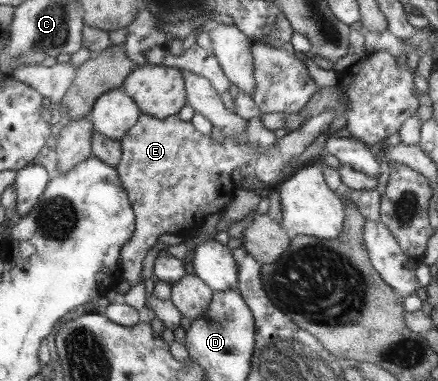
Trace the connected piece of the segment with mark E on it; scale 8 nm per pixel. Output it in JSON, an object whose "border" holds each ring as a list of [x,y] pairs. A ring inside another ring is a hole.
{"border":[[[142,114],[128,134],[120,138],[121,163],[116,166],[122,172],[122,184],[134,200],[133,212],[138,212],[138,232],[134,240],[121,249],[121,276],[130,286],[142,279],[143,261],[147,251],[158,242],[163,233],[191,236],[202,228],[211,214],[221,215],[229,208],[237,188],[230,180],[232,172],[252,163],[260,149],[271,147],[277,142],[274,131],[262,127],[261,116],[247,121],[244,134],[216,144],[210,135],[202,136],[194,130],[192,121],[182,122],[178,115],[160,120]]]}

